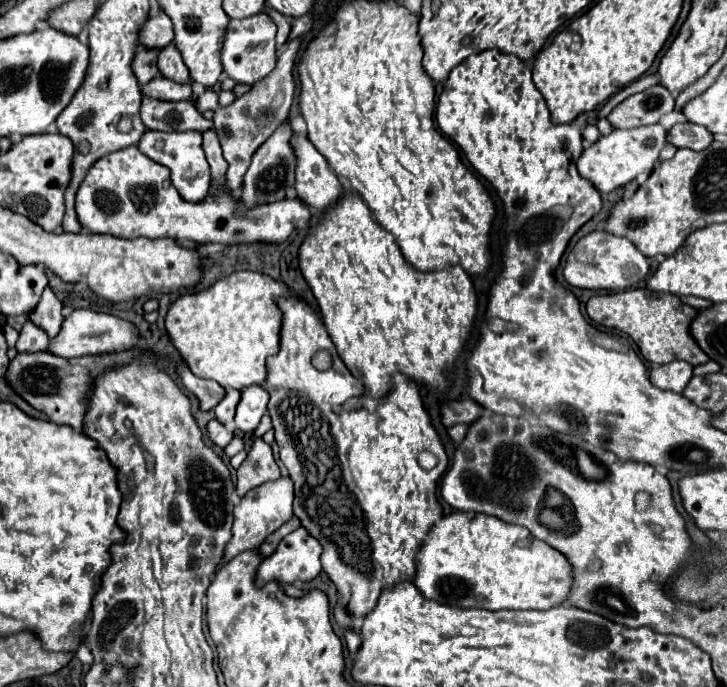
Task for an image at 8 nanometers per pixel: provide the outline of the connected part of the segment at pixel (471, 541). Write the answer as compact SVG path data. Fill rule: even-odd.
M453 512L429 530L417 552L417 578L415 586L425 598L443 602L457 608L485 608L485 610L549 610L565 606L573 590L573 568L571 562L561 556L559 550L549 544L535 540L527 528L507 524L497 516Z

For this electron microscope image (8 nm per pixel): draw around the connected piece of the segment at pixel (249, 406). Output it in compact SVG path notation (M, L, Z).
M249 386L241 390L241 400L237 404L235 424L241 432L253 432L267 410L269 392L261 386Z

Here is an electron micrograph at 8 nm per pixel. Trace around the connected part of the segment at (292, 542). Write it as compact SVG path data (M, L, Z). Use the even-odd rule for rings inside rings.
M301 526L287 534L277 550L261 562L257 582L309 582L321 572L321 552L321 544Z

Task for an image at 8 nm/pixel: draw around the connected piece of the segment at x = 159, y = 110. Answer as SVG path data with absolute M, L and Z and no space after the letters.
M143 96L141 120L149 130L197 130L205 132L213 126L213 121L203 118L197 112L193 101L167 102Z

